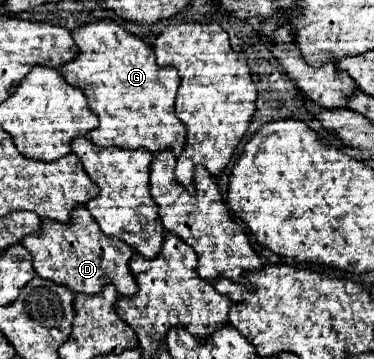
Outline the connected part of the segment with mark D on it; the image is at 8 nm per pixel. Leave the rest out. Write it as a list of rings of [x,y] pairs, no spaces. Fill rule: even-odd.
[[[76,205],[72,209],[68,223],[42,219],[36,235],[24,237],[22,245],[32,253],[34,269],[40,277],[66,285],[76,293],[92,295],[98,293],[106,283],[114,283],[120,295],[132,295],[138,289],[128,267],[128,261],[134,253],[132,247],[128,247],[128,243],[120,243],[120,239],[108,239],[108,235],[96,227],[96,221],[84,205]]]

